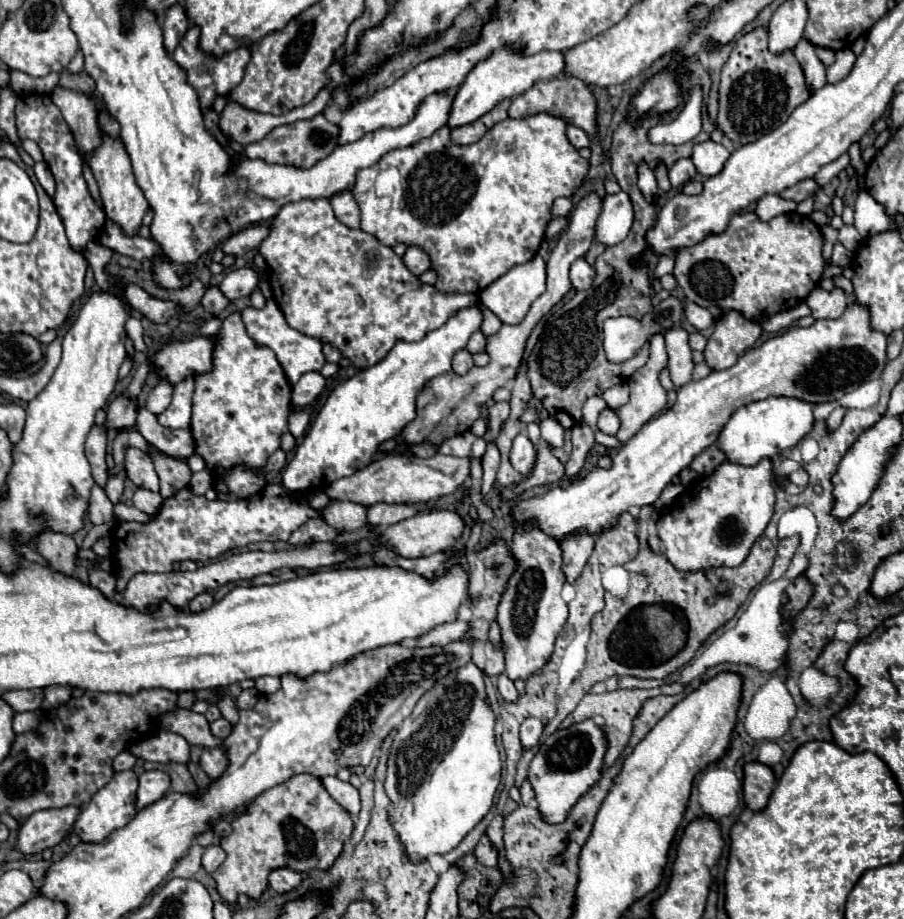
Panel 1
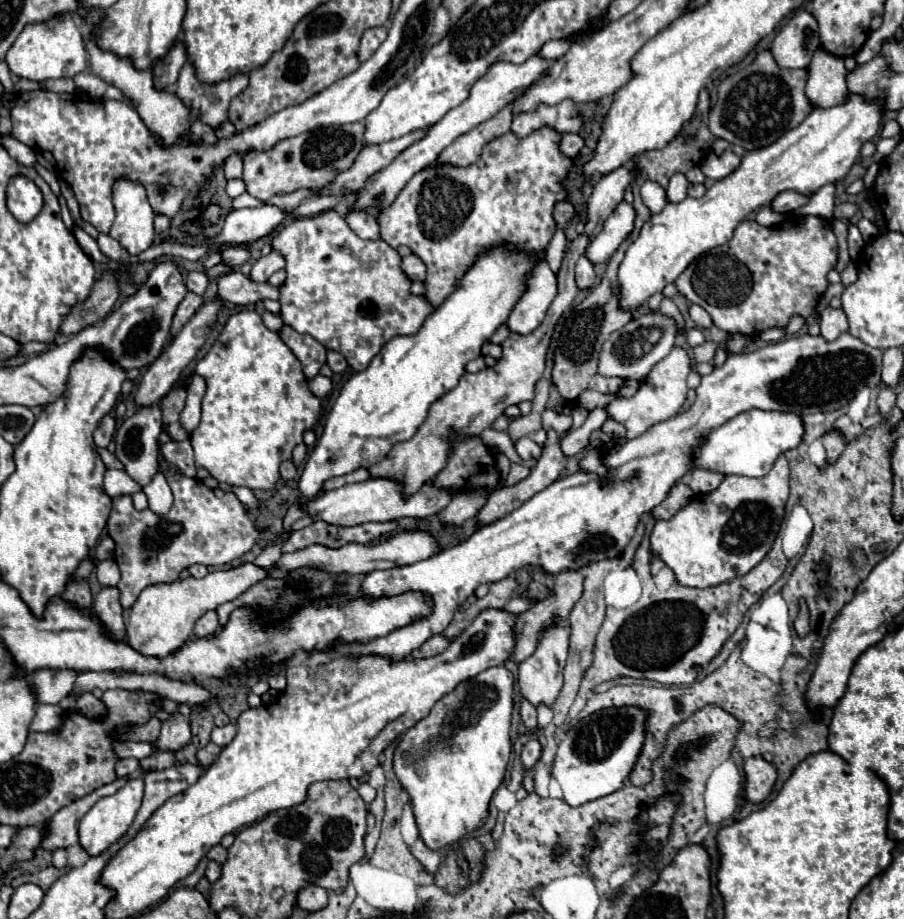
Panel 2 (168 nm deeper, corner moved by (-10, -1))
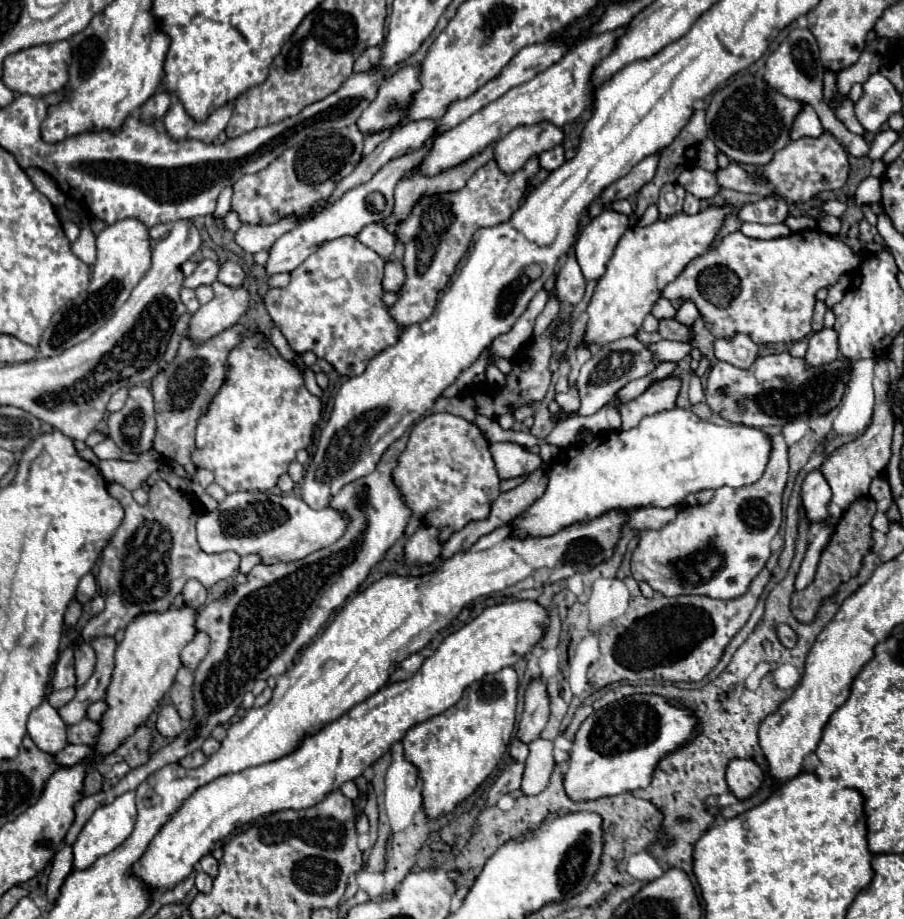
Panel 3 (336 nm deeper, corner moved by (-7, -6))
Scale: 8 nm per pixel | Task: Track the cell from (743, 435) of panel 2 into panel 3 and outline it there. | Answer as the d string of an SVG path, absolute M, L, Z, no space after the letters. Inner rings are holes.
M671 408L657 412L653 416L645 416L631 430L617 430L597 434L597 438L589 444L573 444L549 466L549 482L545 494L535 500L523 514L511 520L511 538L531 538L531 536L553 536L559 530L595 520L611 510L637 510L647 506L669 508L681 504L687 494L699 490L717 490L721 486L747 486L757 482L763 476L771 452L769 436L759 428L749 428L743 424L727 424L719 426L707 420L701 420L691 410Z

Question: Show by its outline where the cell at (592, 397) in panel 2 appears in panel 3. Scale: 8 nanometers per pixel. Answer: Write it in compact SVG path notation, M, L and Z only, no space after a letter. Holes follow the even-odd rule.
M575 392L557 394L557 396L555 396L555 402L557 402L563 410L567 410L567 412L571 412L571 410L579 410L579 398L577 398Z

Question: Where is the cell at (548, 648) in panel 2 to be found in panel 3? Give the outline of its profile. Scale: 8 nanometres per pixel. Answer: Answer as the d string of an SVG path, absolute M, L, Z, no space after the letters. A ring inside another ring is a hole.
M537 678L537 680L531 680L525 692L525 712L519 720L517 738L525 744L533 742L535 738L539 738L547 720L549 720L549 696L543 680Z

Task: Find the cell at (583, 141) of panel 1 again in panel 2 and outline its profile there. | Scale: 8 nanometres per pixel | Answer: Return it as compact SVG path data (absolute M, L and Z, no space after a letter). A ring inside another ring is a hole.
M566 133L562 135L562 153L566 157L576 157L580 153L580 149L584 147L584 139L578 133Z

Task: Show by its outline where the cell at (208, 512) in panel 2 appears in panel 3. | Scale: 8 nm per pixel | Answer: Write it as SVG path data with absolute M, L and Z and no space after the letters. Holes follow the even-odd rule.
M157 480L149 488L149 502L137 504L127 488L117 482L111 482L109 494L115 496L125 508L125 520L115 532L109 546L103 550L101 568L97 574L97 584L101 596L105 596L105 610L91 618L81 630L79 642L67 648L57 664L51 678L53 690L61 690L67 686L75 686L75 670L73 670L73 654L81 642L91 644L95 638L113 636L119 628L125 628L131 620L141 614L165 612L173 604L175 596L181 594L187 580L195 578L205 588L211 588L219 580L227 580L239 568L239 556L235 552L225 554L205 554L201 552L195 538L195 522L201 516L203 508L195 498L183 492L175 492L167 482Z

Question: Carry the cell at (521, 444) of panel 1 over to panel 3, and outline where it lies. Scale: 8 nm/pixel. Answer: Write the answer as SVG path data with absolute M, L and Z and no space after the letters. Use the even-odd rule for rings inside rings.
M515 442L491 444L491 454L493 454L495 468L497 468L497 474L501 480L529 476L543 464L541 456L531 454L527 448L515 444Z

